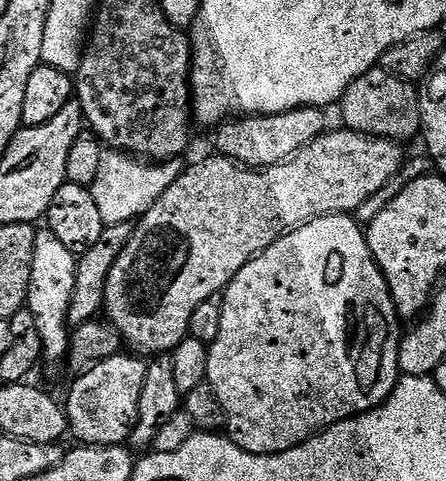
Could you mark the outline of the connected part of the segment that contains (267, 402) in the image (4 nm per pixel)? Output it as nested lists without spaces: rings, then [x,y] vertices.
[[[350,214],[323,215],[319,219],[296,227],[294,231],[288,231],[277,241],[273,241],[269,249],[262,251],[255,259],[249,260],[241,269],[241,273],[233,277],[233,281],[222,292],[222,296],[221,333],[217,333],[217,341],[209,347],[206,383],[213,389],[213,393],[217,393],[217,401],[221,401],[221,409],[227,418],[226,434],[238,447],[245,449],[245,453],[276,455],[293,449],[306,439],[312,439],[318,431],[332,427],[334,423],[340,423],[342,419],[352,419],[355,415],[362,415],[364,411],[372,411],[374,407],[386,401],[401,378],[399,370],[401,320],[395,312],[395,303],[391,300],[389,285],[369,249],[364,228]]]

